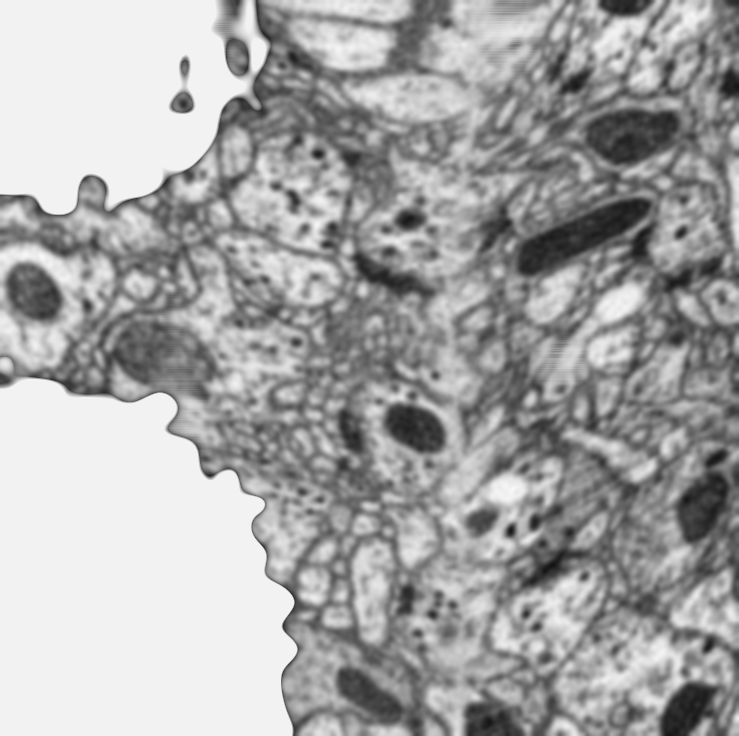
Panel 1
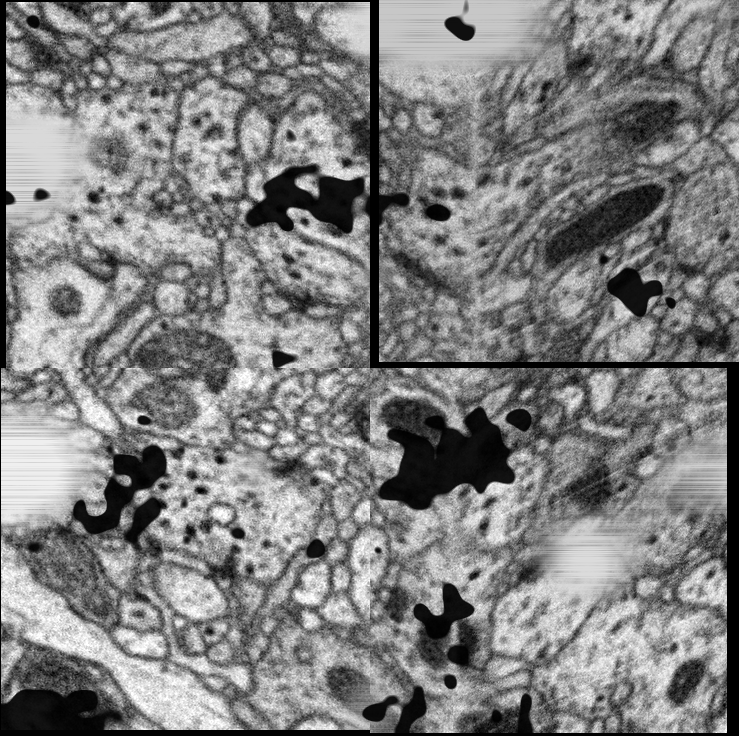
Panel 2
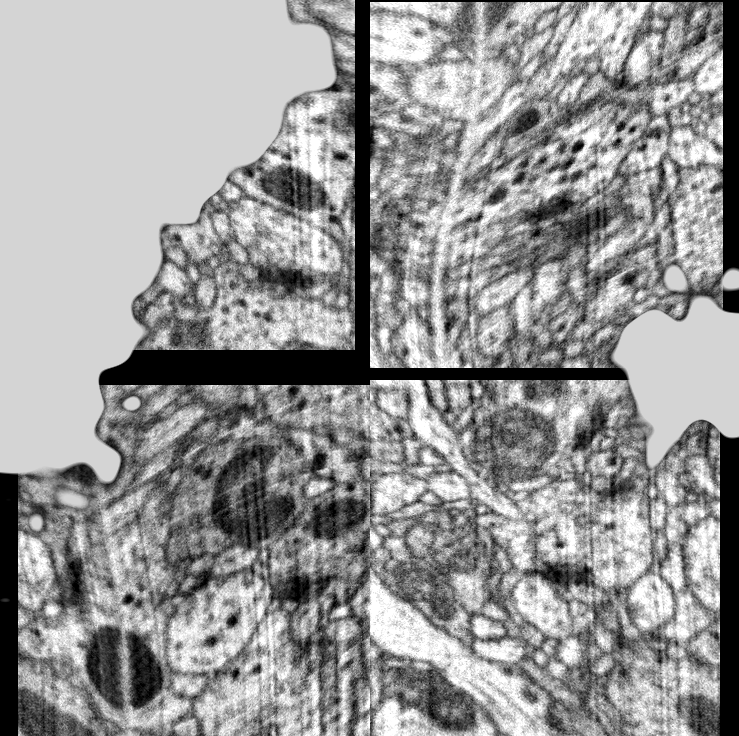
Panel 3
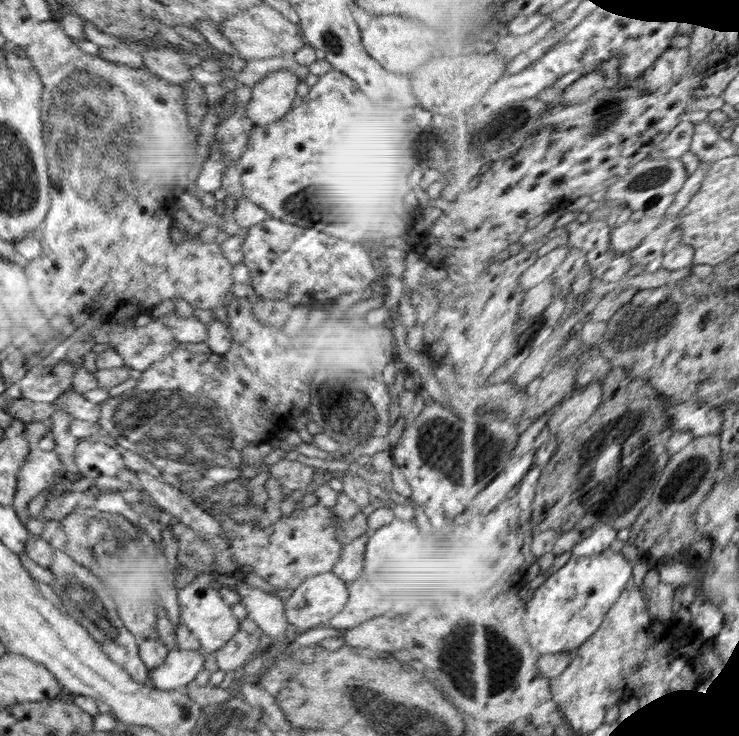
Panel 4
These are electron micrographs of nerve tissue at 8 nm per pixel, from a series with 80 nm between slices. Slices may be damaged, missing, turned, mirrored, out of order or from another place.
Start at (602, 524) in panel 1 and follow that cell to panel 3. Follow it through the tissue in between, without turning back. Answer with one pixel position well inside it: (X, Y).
(241, 557)

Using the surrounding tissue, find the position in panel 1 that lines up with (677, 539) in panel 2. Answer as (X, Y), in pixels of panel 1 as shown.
(677, 554)

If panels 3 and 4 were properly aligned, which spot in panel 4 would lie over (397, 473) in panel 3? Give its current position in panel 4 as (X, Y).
(34, 448)

